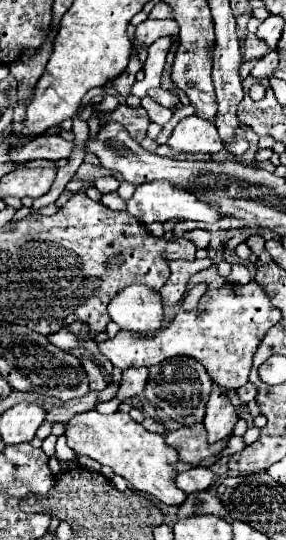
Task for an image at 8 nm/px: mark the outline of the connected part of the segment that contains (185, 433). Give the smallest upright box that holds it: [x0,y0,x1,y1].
[167,423,225,463]

